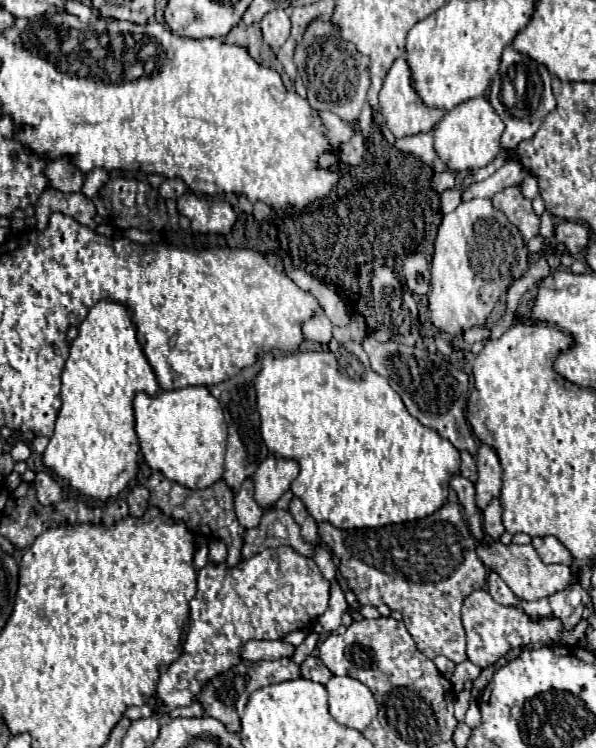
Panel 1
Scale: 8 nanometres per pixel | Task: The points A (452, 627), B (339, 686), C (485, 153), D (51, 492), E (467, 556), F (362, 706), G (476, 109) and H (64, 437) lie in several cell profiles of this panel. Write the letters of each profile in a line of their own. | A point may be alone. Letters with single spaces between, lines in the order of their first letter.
A E
B F
C G
D
H

